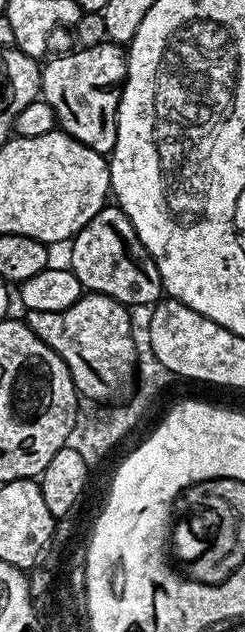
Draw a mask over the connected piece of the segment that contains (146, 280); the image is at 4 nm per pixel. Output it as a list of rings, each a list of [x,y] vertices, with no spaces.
[[[117,206],[102,208],[100,214],[96,214],[96,218],[92,218],[92,222],[88,222],[88,226],[84,226],[84,230],[80,230],[74,235],[69,248],[68,267],[71,272],[76,274],[76,278],[80,278],[86,292],[99,292],[127,306],[135,306],[134,304],[153,306],[163,299],[160,270],[156,270],[156,262],[146,253],[146,247],[140,242],[132,222],[122,213],[121,208]]]

